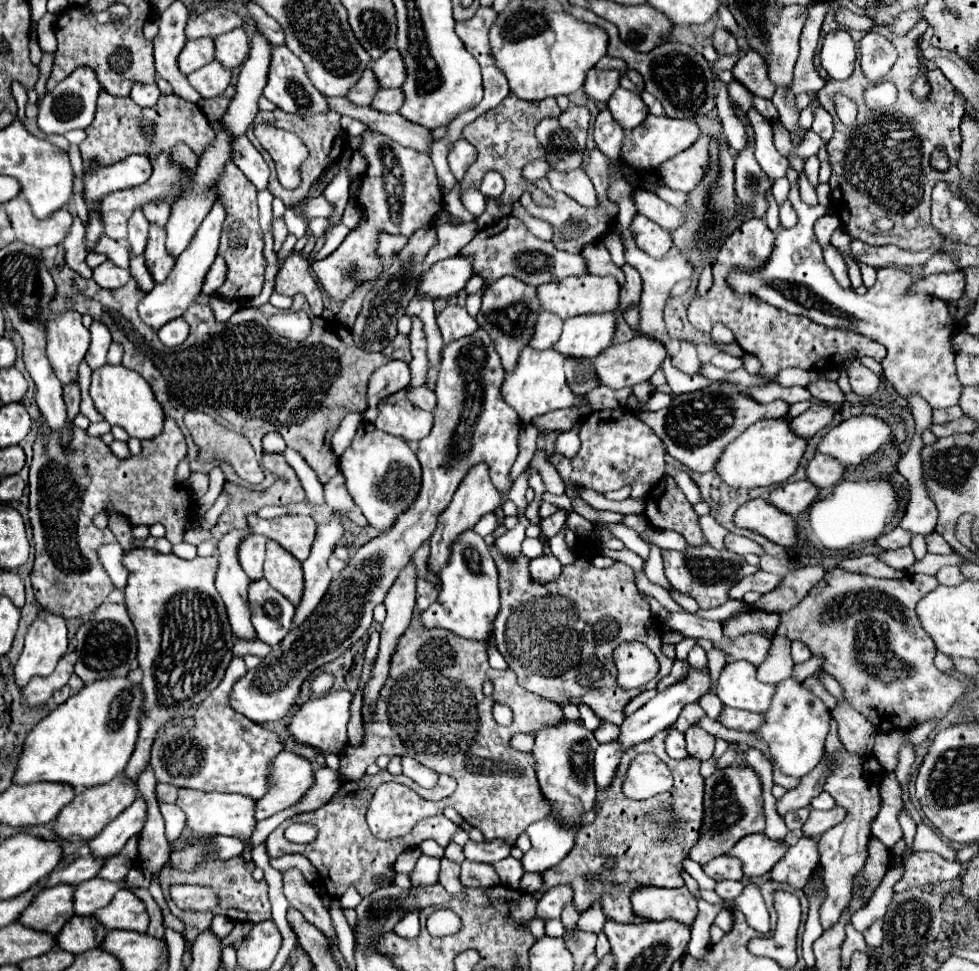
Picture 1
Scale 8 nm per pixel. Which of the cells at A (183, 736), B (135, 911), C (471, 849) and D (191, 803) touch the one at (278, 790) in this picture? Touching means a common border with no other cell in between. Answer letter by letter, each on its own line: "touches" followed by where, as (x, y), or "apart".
A: touches (270, 776)
B: apart
C: apart
D: touches (255, 811)

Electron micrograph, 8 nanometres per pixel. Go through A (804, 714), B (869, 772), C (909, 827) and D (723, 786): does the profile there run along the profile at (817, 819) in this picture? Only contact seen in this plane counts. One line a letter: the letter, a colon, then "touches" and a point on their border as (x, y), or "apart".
A: apart
B: touches (838, 823)
C: apart
D: apart

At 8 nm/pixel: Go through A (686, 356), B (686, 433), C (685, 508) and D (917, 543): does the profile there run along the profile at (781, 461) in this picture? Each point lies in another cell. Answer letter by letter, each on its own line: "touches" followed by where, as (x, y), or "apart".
A: apart
B: touches (744, 431)
C: apart
D: apart

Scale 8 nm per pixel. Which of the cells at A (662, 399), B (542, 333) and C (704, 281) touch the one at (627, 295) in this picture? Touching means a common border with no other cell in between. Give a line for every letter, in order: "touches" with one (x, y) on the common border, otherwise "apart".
A: apart
B: apart
C: apart

